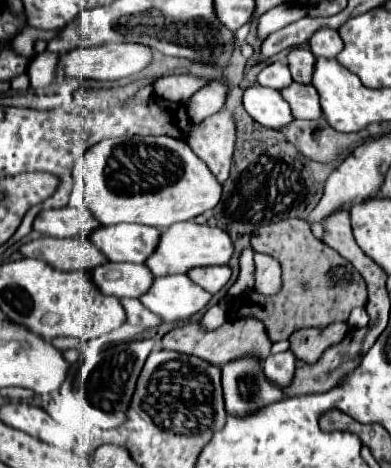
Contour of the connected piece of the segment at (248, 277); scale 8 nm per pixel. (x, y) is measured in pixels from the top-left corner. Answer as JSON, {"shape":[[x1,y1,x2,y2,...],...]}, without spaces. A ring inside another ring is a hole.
{"shape":[[246,248,240,254,240,274,238,274,236,282,230,286,228,296,238,296,240,292,254,288,254,260,252,260,252,256,254,256,254,252,250,248]]}

